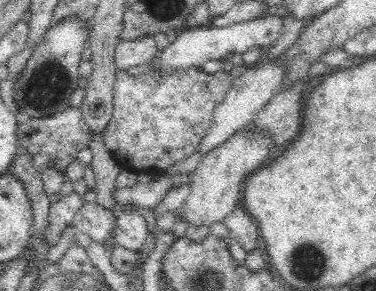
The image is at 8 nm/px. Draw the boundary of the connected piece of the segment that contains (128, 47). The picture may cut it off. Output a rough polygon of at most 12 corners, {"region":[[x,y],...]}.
{"region":[[152,36],[121,40],[118,71],[148,63],[157,52]]}

